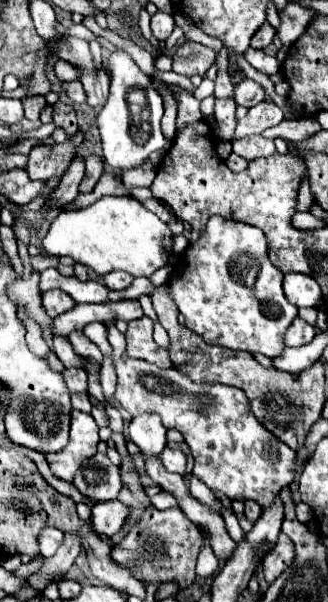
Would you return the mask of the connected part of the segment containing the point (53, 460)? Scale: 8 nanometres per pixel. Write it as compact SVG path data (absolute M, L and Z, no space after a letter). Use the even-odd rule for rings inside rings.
M72 409L72 421L70 421L70 441L68 445L58 453L48 453L46 461L50 465L50 471L54 477L72 483L74 473L78 467L90 459L90 455L96 455L98 445L98 425L94 423L90 413Z

